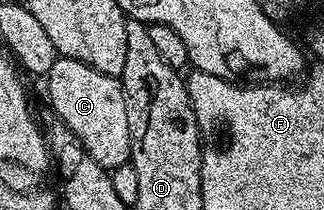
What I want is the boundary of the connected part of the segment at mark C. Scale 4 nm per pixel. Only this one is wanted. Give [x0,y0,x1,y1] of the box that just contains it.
[47,56,130,170]

